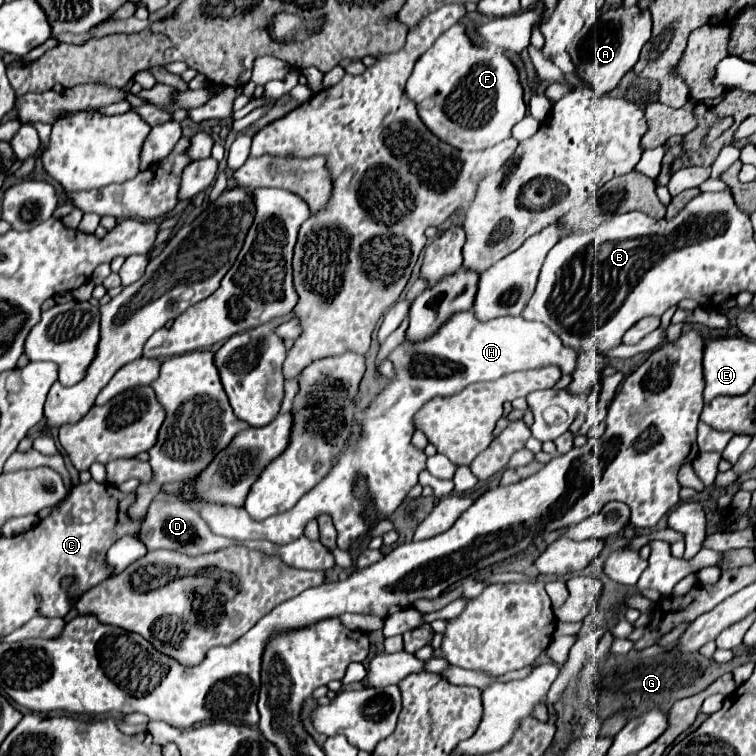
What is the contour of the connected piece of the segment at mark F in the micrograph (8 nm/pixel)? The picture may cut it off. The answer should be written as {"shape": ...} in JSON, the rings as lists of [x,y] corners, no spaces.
{"shape":[[[461,22],[447,28],[415,62],[405,92],[417,104],[425,126],[459,150],[483,150],[511,138],[513,126],[525,116],[517,68],[503,52],[475,46]]]}

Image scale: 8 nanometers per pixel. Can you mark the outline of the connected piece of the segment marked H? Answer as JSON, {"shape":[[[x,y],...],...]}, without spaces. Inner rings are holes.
{"shape":[[[465,310],[465,312],[457,312],[453,314],[453,318],[449,318],[433,336],[421,340],[421,342],[409,342],[407,338],[403,338],[403,342],[399,342],[393,352],[389,354],[389,360],[393,362],[395,368],[395,376],[387,382],[387,386],[369,402],[367,408],[357,410],[353,424],[359,426],[359,436],[357,442],[351,444],[351,436],[347,440],[347,448],[345,452],[339,454],[339,458],[335,460],[333,468],[329,470],[329,474],[317,484],[313,486],[291,510],[271,516],[263,522],[253,520],[245,508],[233,508],[233,506],[221,506],[221,504],[201,504],[201,518],[209,524],[209,528],[215,534],[227,536],[227,538],[235,538],[235,540],[269,540],[273,544],[285,546],[297,538],[301,538],[305,526],[309,520],[319,518],[321,514],[329,514],[333,518],[333,526],[337,530],[337,548],[341,550],[349,550],[353,546],[355,540],[359,540],[367,530],[367,518],[365,518],[365,510],[367,510],[367,502],[373,502],[375,508],[375,520],[383,520],[387,516],[391,516],[397,506],[403,502],[403,498],[407,496],[407,492],[417,484],[419,472],[425,470],[425,460],[427,456],[417,450],[415,446],[411,446],[411,436],[413,436],[413,414],[433,396],[451,396],[455,392],[461,392],[461,388],[473,384],[473,382],[489,382],[489,380],[497,380],[505,374],[517,372],[517,370],[531,370],[531,368],[541,368],[541,366],[559,366],[563,374],[571,374],[577,366],[577,352],[569,346],[565,346],[561,342],[561,338],[557,338],[557,334],[553,334],[549,328],[545,328],[545,324],[541,322],[529,322],[521,316],[501,316],[501,318],[493,318],[487,322],[479,322],[473,314],[473,310]],[[363,478],[365,480],[365,494],[357,496],[355,494],[355,484],[357,480]]]}

